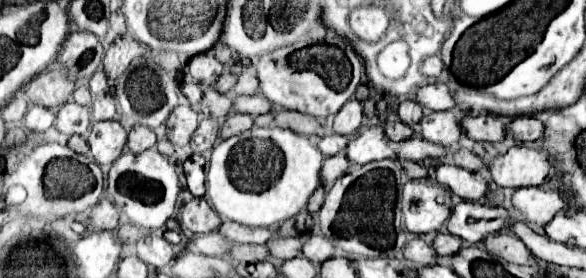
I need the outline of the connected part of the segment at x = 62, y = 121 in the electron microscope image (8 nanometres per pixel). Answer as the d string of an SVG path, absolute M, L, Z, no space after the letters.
M67 102L59 108L55 118L55 128L61 134L85 134L89 128L89 110L87 106L79 106L75 102Z

